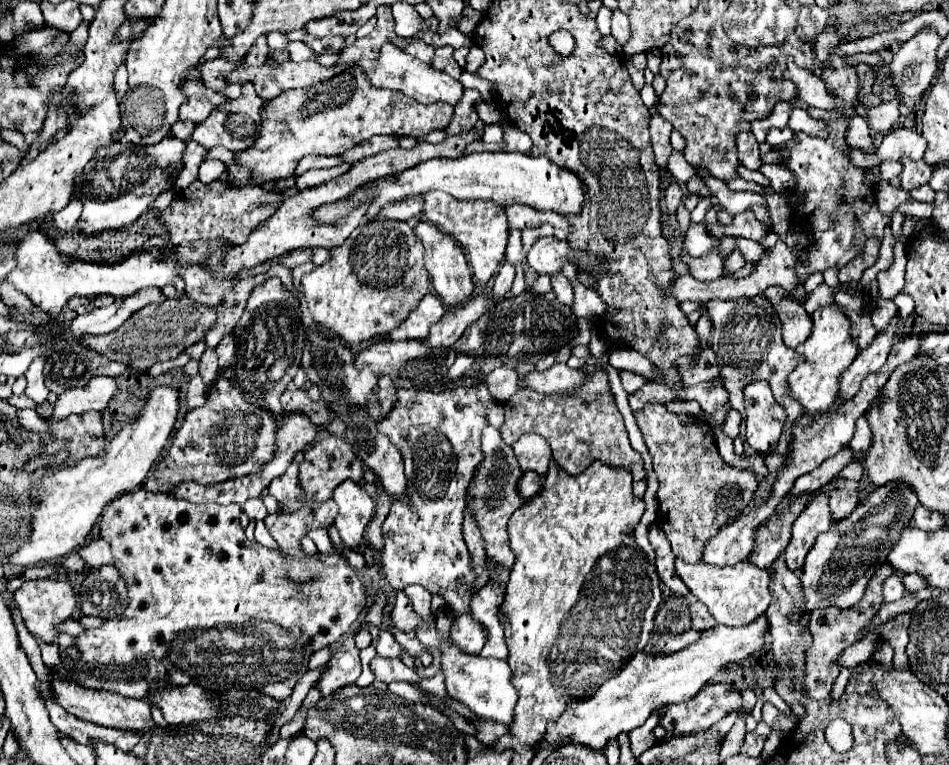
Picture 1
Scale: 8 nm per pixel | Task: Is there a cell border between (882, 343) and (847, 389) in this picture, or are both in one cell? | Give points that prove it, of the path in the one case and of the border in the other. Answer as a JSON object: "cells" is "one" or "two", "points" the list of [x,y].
{"cells":"one","points":[[869,357],[845,384]]}

